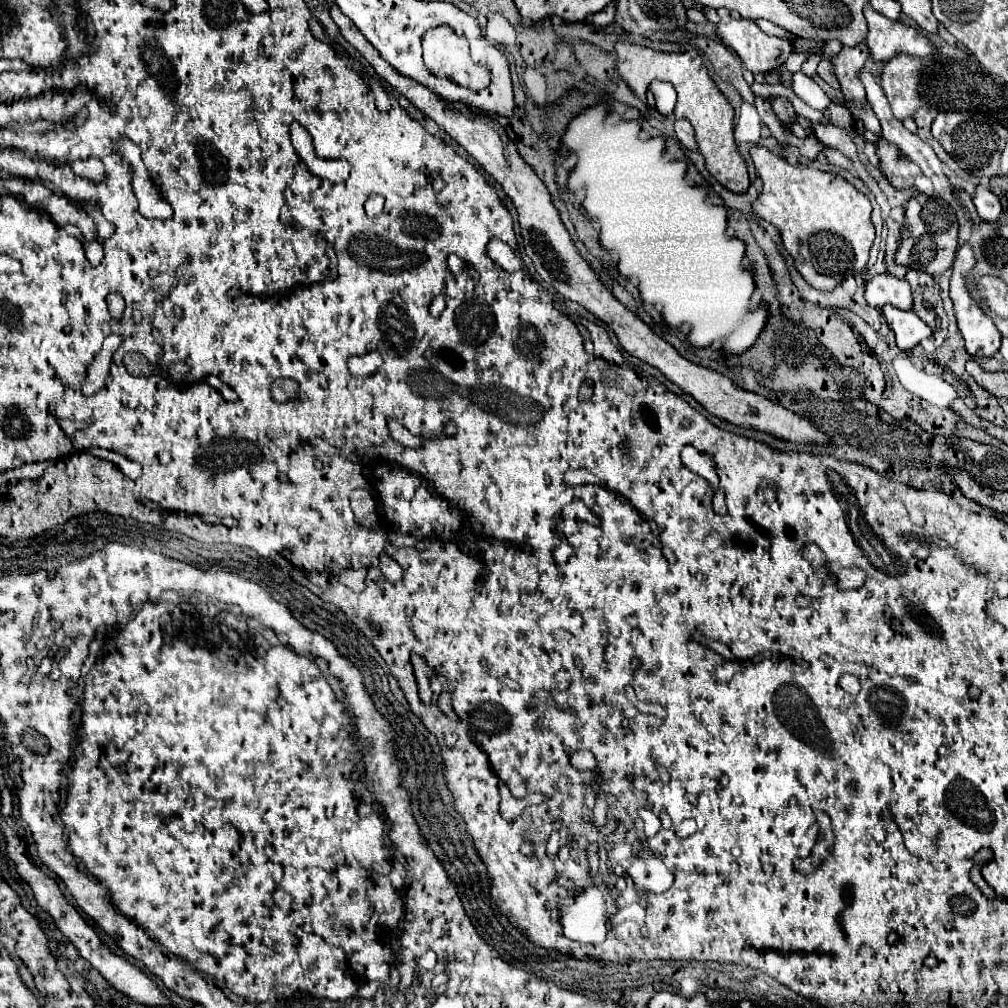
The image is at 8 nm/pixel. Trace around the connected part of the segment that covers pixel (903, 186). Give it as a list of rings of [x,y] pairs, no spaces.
[[[882,136],[876,140],[876,154],[880,156],[880,172],[888,178],[888,182],[896,190],[912,190],[914,180],[922,174],[920,166],[912,162],[898,146],[884,140]]]

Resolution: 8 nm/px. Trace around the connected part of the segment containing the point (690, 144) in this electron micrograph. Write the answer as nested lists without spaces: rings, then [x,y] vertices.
[[[680,118],[680,120],[674,122],[674,132],[676,132],[676,138],[682,142],[682,146],[686,146],[688,150],[696,148],[694,130],[692,130],[692,124],[686,118]]]

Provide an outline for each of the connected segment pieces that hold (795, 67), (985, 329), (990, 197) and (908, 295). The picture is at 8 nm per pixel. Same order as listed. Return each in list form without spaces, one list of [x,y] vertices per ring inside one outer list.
[[[792,52],[790,54],[790,58],[784,62],[784,66],[788,68],[788,72],[798,72],[800,70],[800,66],[802,66],[802,62],[808,58],[808,54],[798,54],[798,52]]]
[[[968,244],[960,246],[958,252],[956,252],[956,260],[952,264],[952,278],[950,278],[950,296],[954,300],[954,308],[956,308],[956,318],[958,318],[958,328],[966,340],[966,352],[970,356],[980,356],[980,358],[990,358],[994,356],[998,350],[1000,350],[1000,332],[996,330],[994,322],[978,308],[978,304],[970,298],[968,290],[964,288],[964,276],[972,270],[974,266],[974,254],[972,254],[972,248]]]
[[[978,186],[978,192],[972,198],[972,202],[974,202],[982,220],[996,222],[1002,214],[1002,204],[998,202],[998,196],[992,190],[988,190],[986,186]]]
[[[880,274],[866,282],[866,302],[874,308],[892,304],[900,310],[912,310],[914,306],[910,284],[892,274]]]

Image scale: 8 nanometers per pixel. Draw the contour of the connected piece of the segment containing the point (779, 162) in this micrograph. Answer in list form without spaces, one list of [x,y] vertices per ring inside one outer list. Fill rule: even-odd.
[[[764,146],[750,148],[750,156],[764,182],[752,208],[762,220],[780,230],[784,248],[794,258],[794,266],[802,278],[816,290],[832,292],[842,280],[862,272],[874,242],[870,200],[842,176],[788,164]]]

